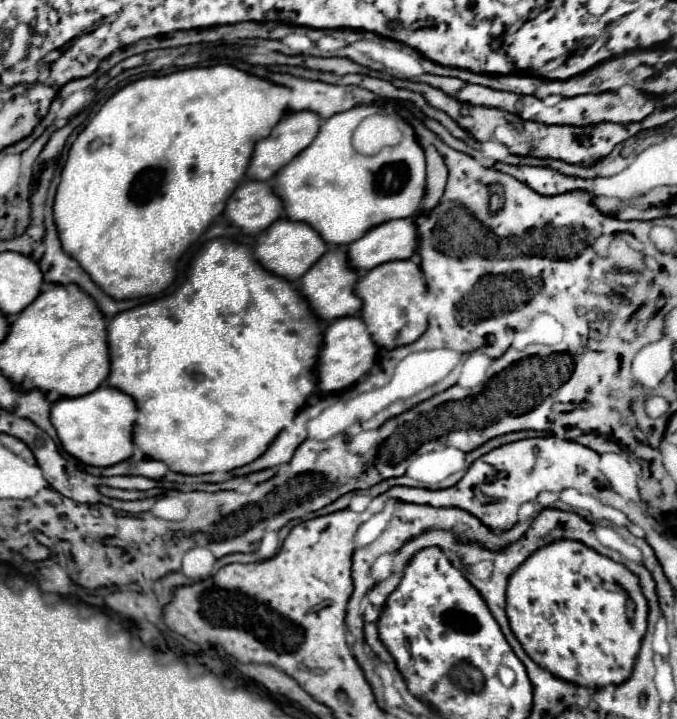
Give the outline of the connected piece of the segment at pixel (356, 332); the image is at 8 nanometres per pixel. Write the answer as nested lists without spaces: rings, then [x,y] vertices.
[[[346,316],[326,324],[320,358],[316,358],[318,390],[324,394],[332,394],[354,386],[360,380],[360,376],[368,374],[368,370],[374,366],[376,354],[378,354],[378,348],[372,340],[368,326],[360,316]]]

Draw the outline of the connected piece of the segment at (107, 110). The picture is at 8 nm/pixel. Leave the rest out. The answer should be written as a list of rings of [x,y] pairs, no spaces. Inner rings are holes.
[[[216,64],[206,68],[186,68],[172,74],[148,76],[126,84],[98,110],[98,114],[90,120],[90,124],[78,134],[78,138],[74,140],[68,152],[68,160],[62,168],[62,176],[54,200],[54,218],[56,218],[56,230],[60,234],[60,244],[64,246],[64,252],[72,254],[72,258],[76,258],[80,266],[84,266],[84,272],[88,272],[92,282],[96,282],[104,290],[104,294],[108,294],[114,300],[132,300],[132,298],[160,294],[174,282],[176,262],[180,260],[180,256],[204,234],[204,230],[214,222],[214,218],[222,214],[228,196],[242,182],[246,174],[256,142],[270,134],[276,122],[280,122],[280,118],[286,114],[286,108],[288,108],[288,90],[284,90],[284,86],[276,86],[268,80],[262,80],[258,76],[252,76],[244,70],[226,64]]]

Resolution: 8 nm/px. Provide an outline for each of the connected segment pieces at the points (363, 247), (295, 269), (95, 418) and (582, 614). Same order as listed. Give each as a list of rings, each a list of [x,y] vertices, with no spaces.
[[[402,218],[368,230],[364,238],[358,238],[352,246],[346,246],[346,258],[354,270],[366,272],[384,262],[412,258],[416,246],[416,224],[412,218]]]
[[[288,218],[276,220],[268,230],[264,230],[254,246],[254,258],[272,274],[288,280],[298,282],[306,274],[306,270],[326,252],[326,242],[320,238],[316,230],[312,230],[306,222],[292,222]]]
[[[108,384],[78,398],[60,398],[52,404],[50,412],[50,422],[56,428],[62,448],[88,466],[114,466],[130,458],[134,448],[132,426],[136,418],[138,408],[134,400]]]
[[[576,540],[552,542],[530,554],[508,578],[506,614],[510,628],[526,654],[550,674],[564,682],[598,690],[600,686],[618,686],[632,674],[640,642],[648,628],[648,600],[642,594],[638,576],[624,564],[584,546]]]

